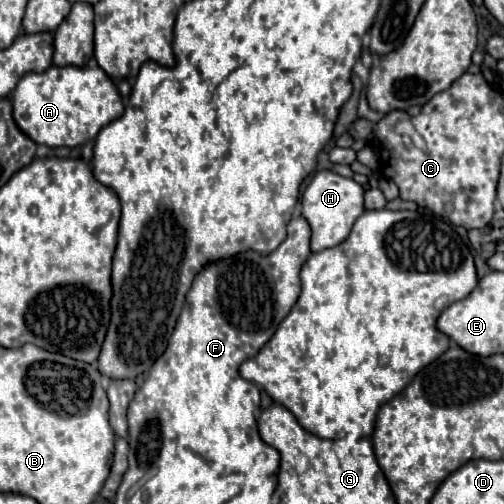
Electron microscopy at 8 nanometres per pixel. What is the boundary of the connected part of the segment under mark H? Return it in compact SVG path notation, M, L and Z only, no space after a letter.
M331 170L317 172L301 196L301 216L311 226L311 250L321 252L341 244L363 212L363 188L353 178L343 178Z

